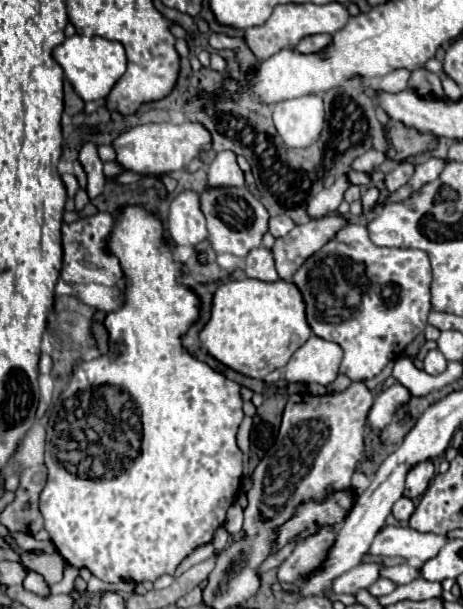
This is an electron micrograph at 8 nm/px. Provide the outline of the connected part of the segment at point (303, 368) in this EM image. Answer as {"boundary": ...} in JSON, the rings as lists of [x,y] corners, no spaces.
{"boundary":[[[312,335],[288,361],[284,377],[292,383],[320,383],[328,385],[336,379],[342,361],[342,347],[338,343]]]}

